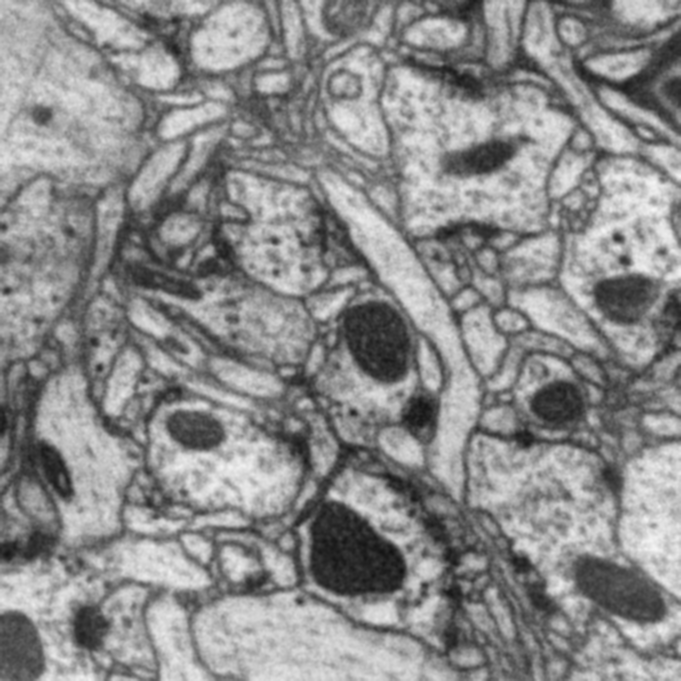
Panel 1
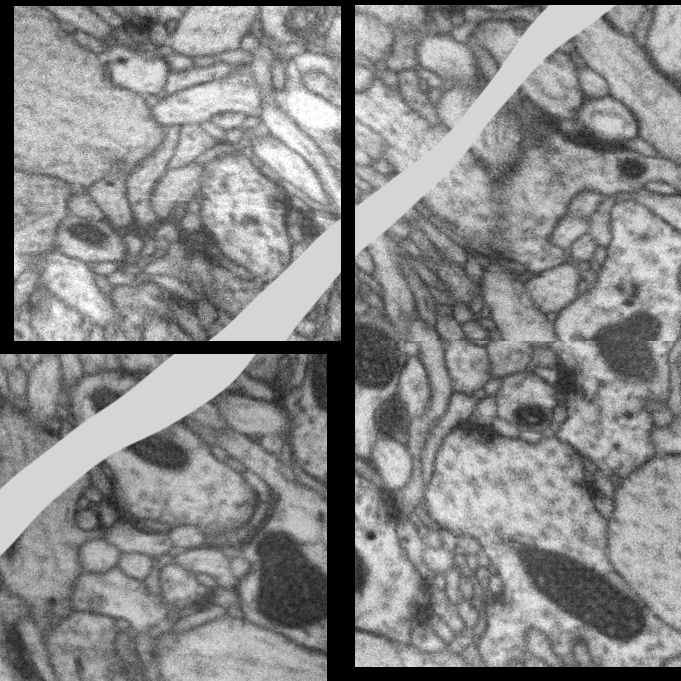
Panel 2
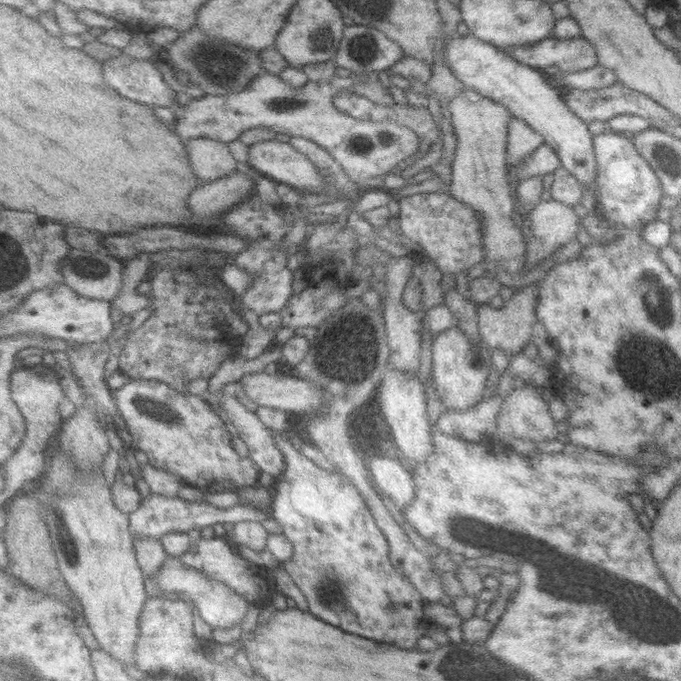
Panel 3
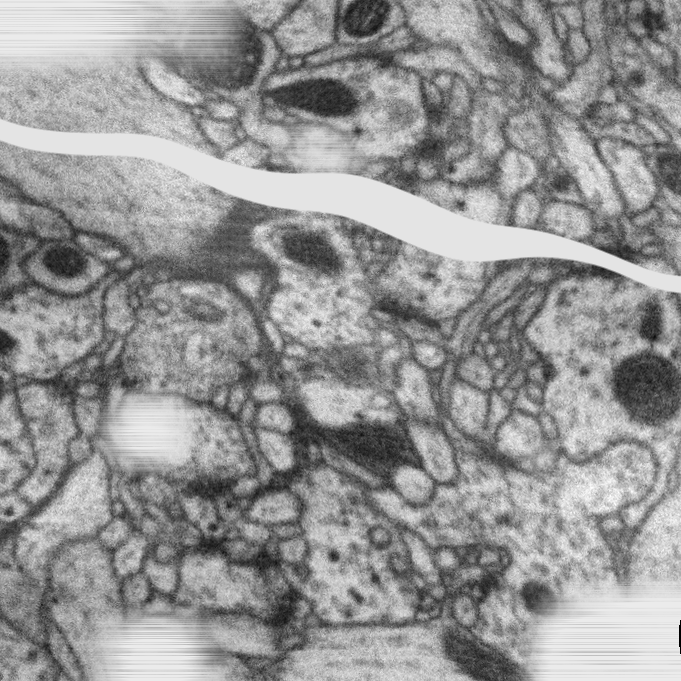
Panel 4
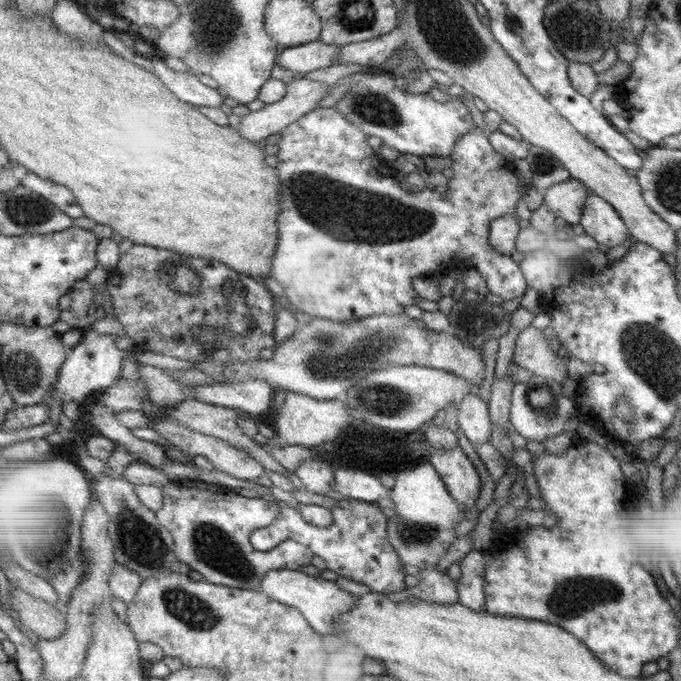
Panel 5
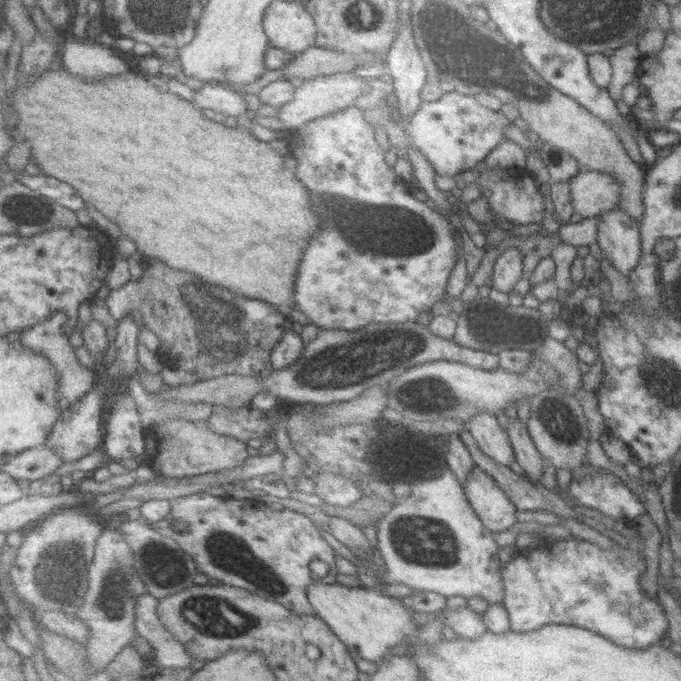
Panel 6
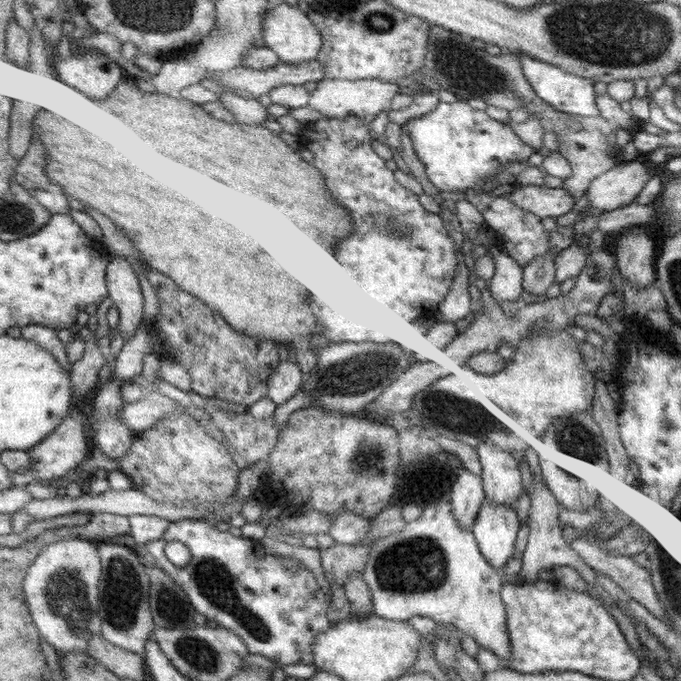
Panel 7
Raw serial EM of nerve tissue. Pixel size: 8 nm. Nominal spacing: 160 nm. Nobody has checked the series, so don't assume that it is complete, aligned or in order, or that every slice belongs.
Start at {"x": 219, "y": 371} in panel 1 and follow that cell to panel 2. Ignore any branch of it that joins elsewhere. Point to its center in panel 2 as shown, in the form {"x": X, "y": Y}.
{"x": 244, "y": 414}

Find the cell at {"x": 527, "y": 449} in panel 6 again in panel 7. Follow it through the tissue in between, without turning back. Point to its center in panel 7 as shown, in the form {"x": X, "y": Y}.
{"x": 545, "y": 547}

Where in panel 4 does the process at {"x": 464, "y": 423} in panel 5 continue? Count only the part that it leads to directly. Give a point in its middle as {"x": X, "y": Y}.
{"x": 469, "y": 404}

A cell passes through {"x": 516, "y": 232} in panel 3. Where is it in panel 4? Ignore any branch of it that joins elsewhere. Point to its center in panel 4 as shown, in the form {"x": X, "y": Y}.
{"x": 485, "y": 135}

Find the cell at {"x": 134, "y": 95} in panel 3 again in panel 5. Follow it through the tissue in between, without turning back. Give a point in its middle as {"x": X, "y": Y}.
{"x": 185, "y": 85}

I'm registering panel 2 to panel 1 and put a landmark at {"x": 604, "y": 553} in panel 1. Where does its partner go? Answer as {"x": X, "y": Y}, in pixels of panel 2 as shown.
{"x": 580, "y": 563}

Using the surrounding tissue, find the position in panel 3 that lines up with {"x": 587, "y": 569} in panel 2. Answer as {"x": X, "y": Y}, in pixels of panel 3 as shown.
{"x": 619, "y": 572}

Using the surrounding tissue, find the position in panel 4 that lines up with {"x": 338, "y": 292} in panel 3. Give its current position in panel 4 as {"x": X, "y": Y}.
{"x": 332, "y": 311}

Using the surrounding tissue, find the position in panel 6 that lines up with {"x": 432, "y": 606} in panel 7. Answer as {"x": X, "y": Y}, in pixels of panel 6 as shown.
{"x": 443, "y": 583}

